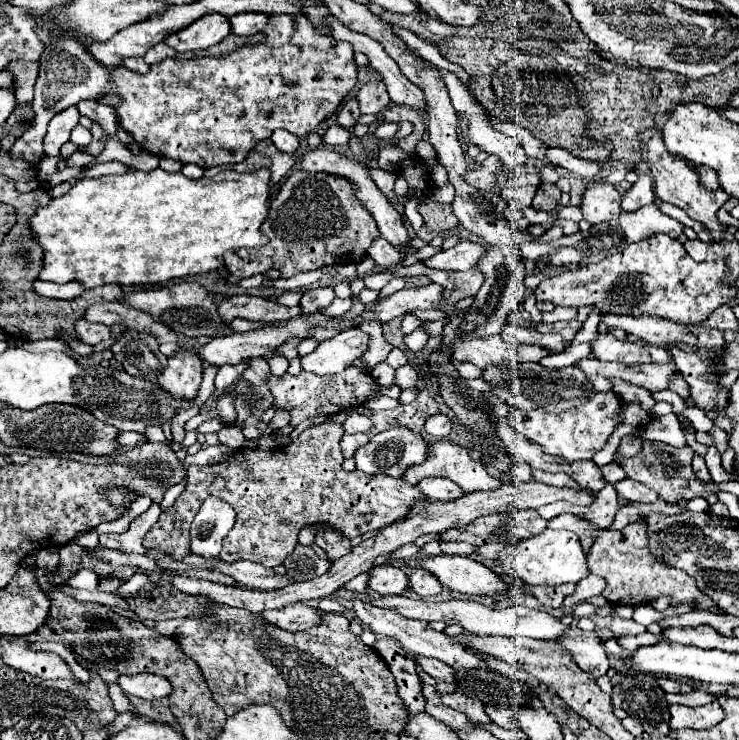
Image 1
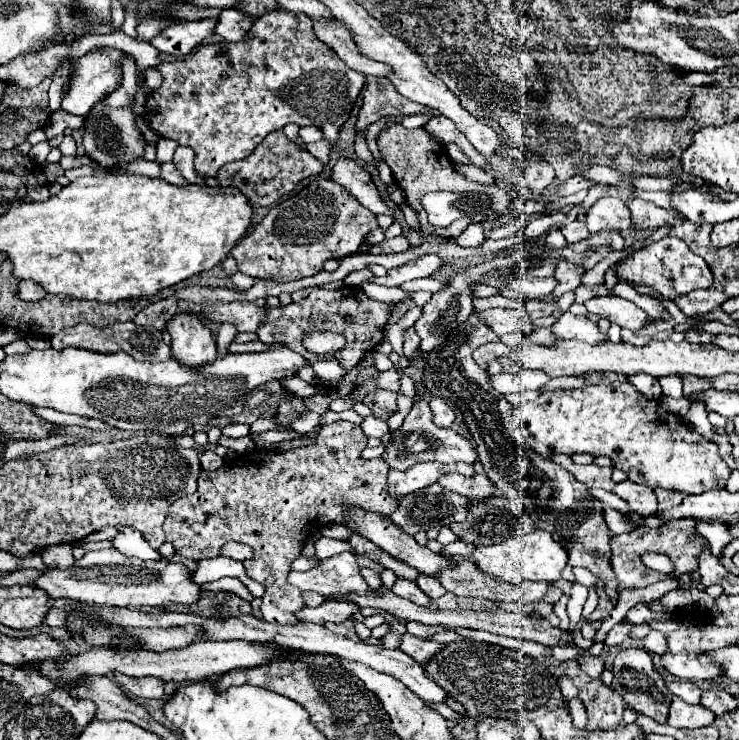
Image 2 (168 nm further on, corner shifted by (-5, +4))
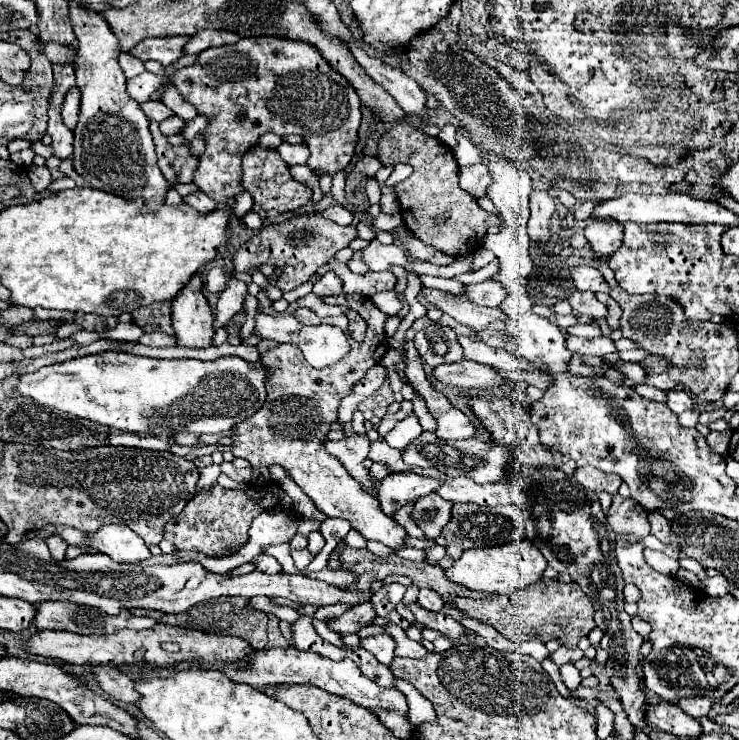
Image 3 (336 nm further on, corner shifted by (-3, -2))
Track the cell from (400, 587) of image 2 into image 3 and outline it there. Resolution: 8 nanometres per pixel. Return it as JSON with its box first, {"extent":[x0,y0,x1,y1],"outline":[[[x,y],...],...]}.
{"extent":[406,603,466,639],"outline":[[[408,603],[406,607],[412,611],[416,621],[422,623],[424,627],[428,627],[428,629],[438,629],[450,639],[466,635],[466,629],[458,621],[454,621],[452,617],[448,617],[444,613],[430,613],[428,609],[422,609],[418,603]]]}

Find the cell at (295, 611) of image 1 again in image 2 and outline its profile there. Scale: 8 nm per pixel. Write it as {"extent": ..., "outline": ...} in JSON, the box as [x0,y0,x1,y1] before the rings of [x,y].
{"extent":[298,601,360,625],"outline":[[[324,601],[316,609],[304,607],[304,611],[300,611],[298,619],[308,621],[308,623],[318,623],[318,625],[324,625],[328,621],[342,623],[346,619],[352,619],[354,613],[358,613],[358,611],[360,611],[360,607],[352,601]]]}

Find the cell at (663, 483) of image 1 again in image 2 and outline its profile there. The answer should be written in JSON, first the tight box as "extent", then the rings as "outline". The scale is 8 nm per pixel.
{"extent":[656,489,686,513],"outline":[[[656,489],[656,497],[658,497],[658,513],[664,513],[664,511],[680,505],[686,495],[676,495],[676,491],[660,491],[660,489]]]}

